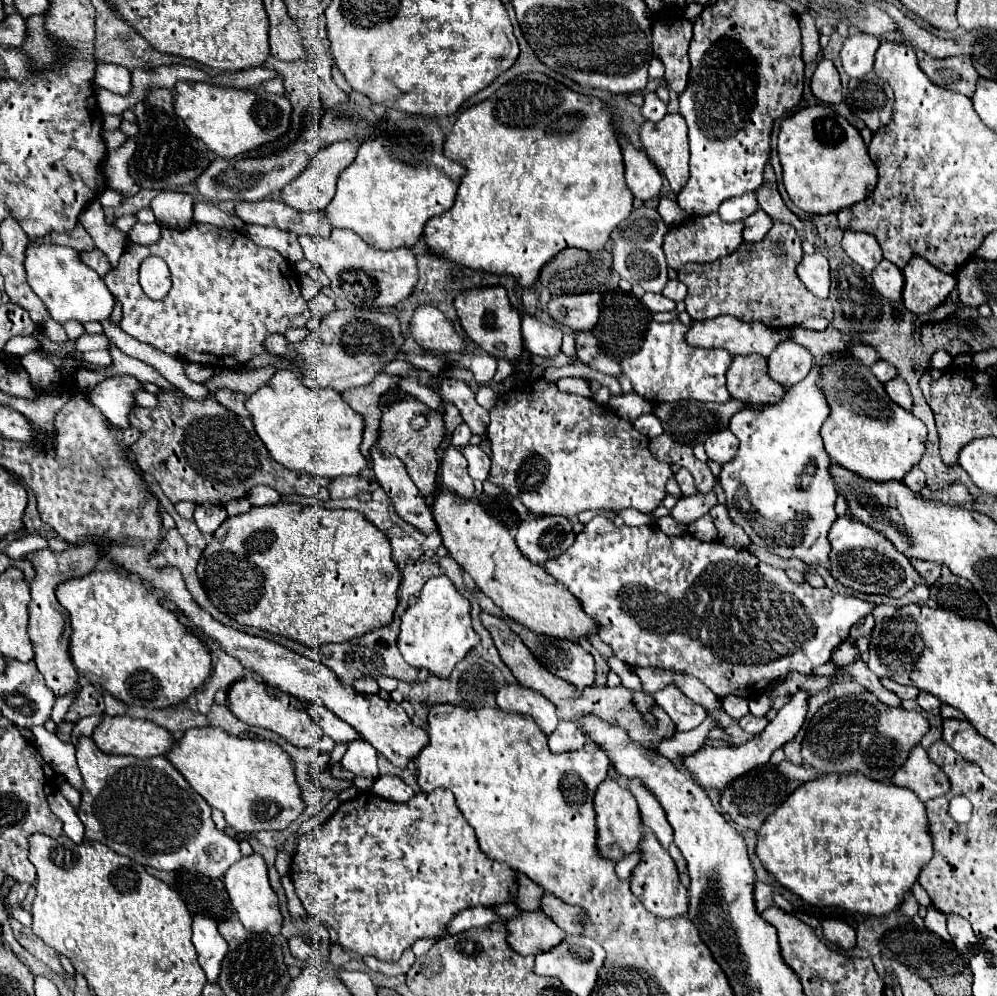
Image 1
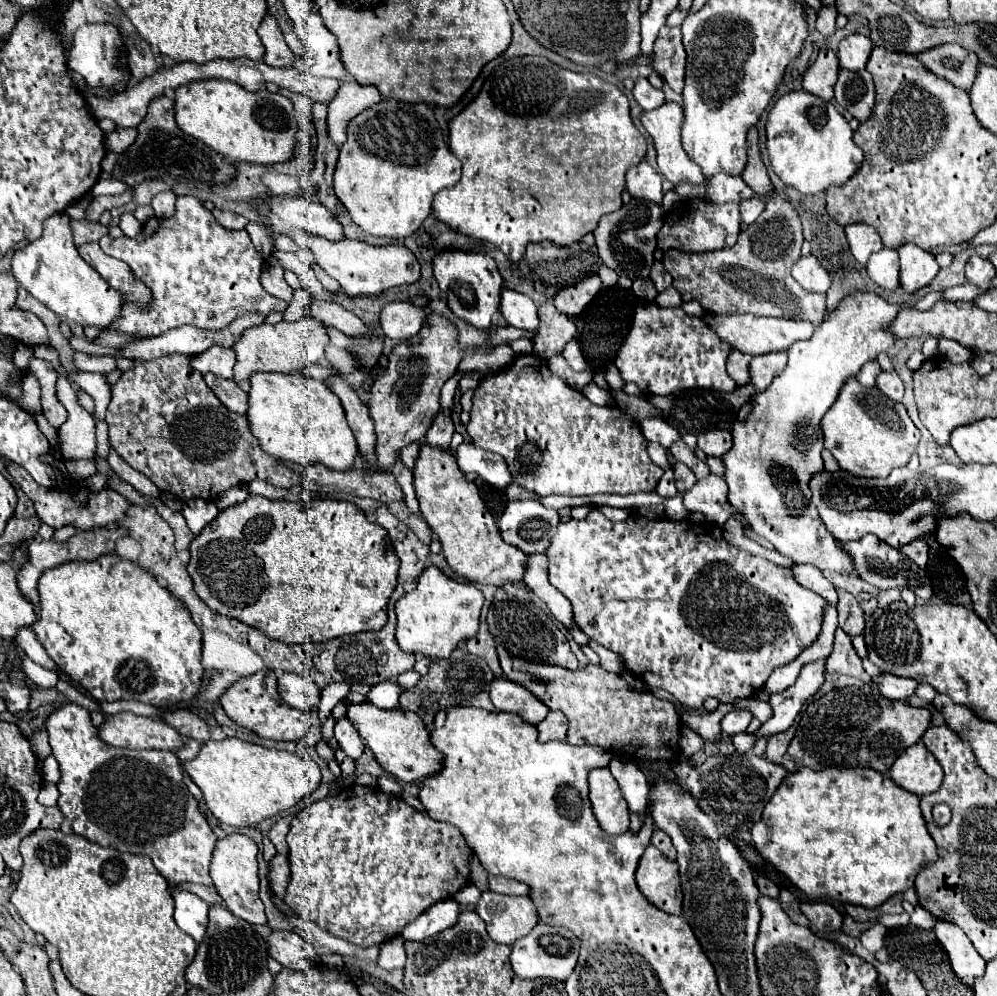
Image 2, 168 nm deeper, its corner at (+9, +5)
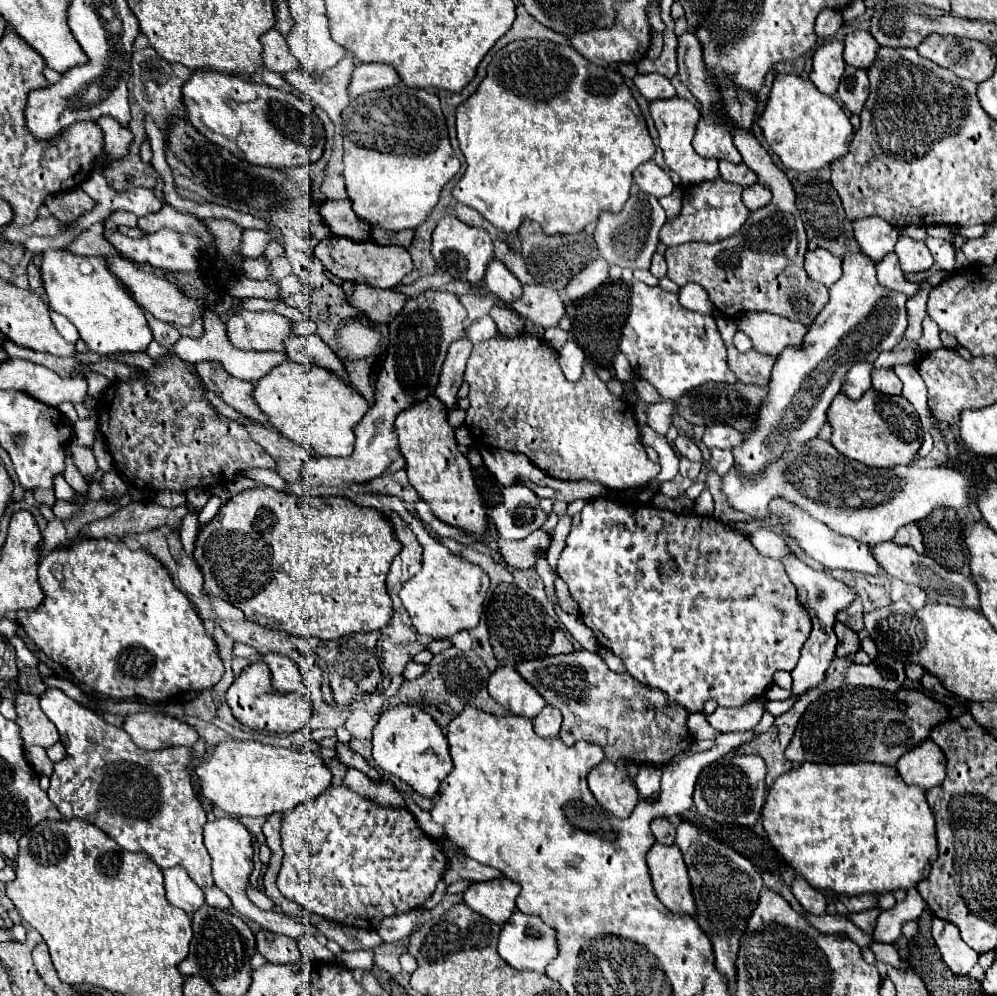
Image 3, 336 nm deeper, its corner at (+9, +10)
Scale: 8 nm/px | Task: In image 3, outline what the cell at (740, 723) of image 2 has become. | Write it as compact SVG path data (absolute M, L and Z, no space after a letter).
M754 698L740 708L716 708L706 716L708 724L718 732L736 732L736 730L752 730L764 712L764 698Z

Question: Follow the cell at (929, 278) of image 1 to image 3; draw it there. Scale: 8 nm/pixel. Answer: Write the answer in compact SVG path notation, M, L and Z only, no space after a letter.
M900 236L894 252L898 254L900 266L904 272L924 272L924 270L930 270L930 266L934 264L932 254L922 240Z

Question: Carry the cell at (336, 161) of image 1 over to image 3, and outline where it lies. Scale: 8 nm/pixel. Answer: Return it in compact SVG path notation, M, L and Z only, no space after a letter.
M380 62L358 64L350 82L350 98L356 98L358 94L370 90L384 90L398 82L400 82L398 72L390 64L380 64Z

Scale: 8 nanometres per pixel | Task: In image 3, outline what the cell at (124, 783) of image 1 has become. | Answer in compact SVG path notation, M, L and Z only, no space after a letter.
M48 688L40 696L40 708L58 728L60 742L64 744L64 748L68 752L68 756L62 762L54 764L54 772L50 776L50 788L48 788L48 798L60 810L62 818L64 820L82 818L82 820L98 826L100 830L104 830L124 850L148 852L160 868L182 866L188 870L190 878L200 888L214 886L212 872L210 872L212 860L202 842L202 826L206 822L206 812L194 794L192 778L188 772L188 764L192 760L192 750L186 746L166 748L166 750L156 750L156 752L142 750L138 746L134 746L132 738L122 728L108 724L96 712L92 712L90 708L84 708L80 702L68 698L58 688Z

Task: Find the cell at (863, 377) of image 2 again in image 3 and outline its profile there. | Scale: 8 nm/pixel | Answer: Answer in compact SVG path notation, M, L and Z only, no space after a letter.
M858 362L854 364L848 372L846 378L842 382L842 394L846 394L852 400L858 400L866 390L870 390L872 382L870 382L870 372L872 372L872 364L868 362Z

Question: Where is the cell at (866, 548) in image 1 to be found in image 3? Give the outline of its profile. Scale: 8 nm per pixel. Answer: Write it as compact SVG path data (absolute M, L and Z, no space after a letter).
M882 542L882 544L874 544L870 546L874 558L878 560L878 564L894 578L900 578L904 582L916 584L920 586L928 598L932 602L940 602L940 604L950 604L950 606L960 606L960 608L974 608L976 612L980 612L980 602L978 602L978 588L974 584L972 578L962 576L958 572L950 572L944 566L940 566L934 558L926 556L926 554L918 554L914 548L910 546L898 546L894 542Z

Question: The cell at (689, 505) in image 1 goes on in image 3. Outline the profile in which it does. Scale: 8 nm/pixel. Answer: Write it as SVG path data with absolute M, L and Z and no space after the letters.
M816 436L810 442L792 442L788 446L786 454L782 454L780 458L770 462L766 466L766 470L758 472L752 480L742 480L736 472L736 466L732 466L730 472L726 472L722 478L722 492L728 496L730 504L736 510L748 512L754 518L770 518L772 516L770 502L774 498L784 498L784 500L796 504L798 508L802 508L804 512L808 512L812 518L824 522L828 528L832 528L834 532L838 532L842 536L850 536L860 542L878 544L878 542L892 540L900 526L906 526L910 522L920 522L934 508L944 506L944 508L954 508L956 512L964 510L968 506L968 494L976 496L976 478L968 470L958 472L952 466L920 468L916 464L910 464L910 466L896 466L896 468L888 468L888 470L868 468L866 464L846 458L828 440L820 440Z

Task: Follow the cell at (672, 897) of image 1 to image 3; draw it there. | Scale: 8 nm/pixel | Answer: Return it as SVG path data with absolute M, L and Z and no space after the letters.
M654 844L648 852L648 866L658 900L672 912L686 912L694 916L694 896L690 890L690 876L676 844Z

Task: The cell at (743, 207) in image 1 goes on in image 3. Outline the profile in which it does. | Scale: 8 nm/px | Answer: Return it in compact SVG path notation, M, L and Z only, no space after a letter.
M720 160L720 176L726 182L734 182L740 186L752 186L756 184L756 174L746 164L730 164L726 160Z

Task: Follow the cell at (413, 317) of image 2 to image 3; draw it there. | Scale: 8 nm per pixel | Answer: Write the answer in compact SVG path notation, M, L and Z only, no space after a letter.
M348 284L346 290L348 302L372 322L390 322L406 302L406 296L396 288L380 290L366 284Z

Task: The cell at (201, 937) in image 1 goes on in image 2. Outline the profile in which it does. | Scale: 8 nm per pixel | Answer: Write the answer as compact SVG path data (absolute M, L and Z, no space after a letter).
M174 891L172 897L176 903L176 911L174 911L176 925L184 933L188 933L196 943L202 943L202 937L206 937L208 903L188 891Z

